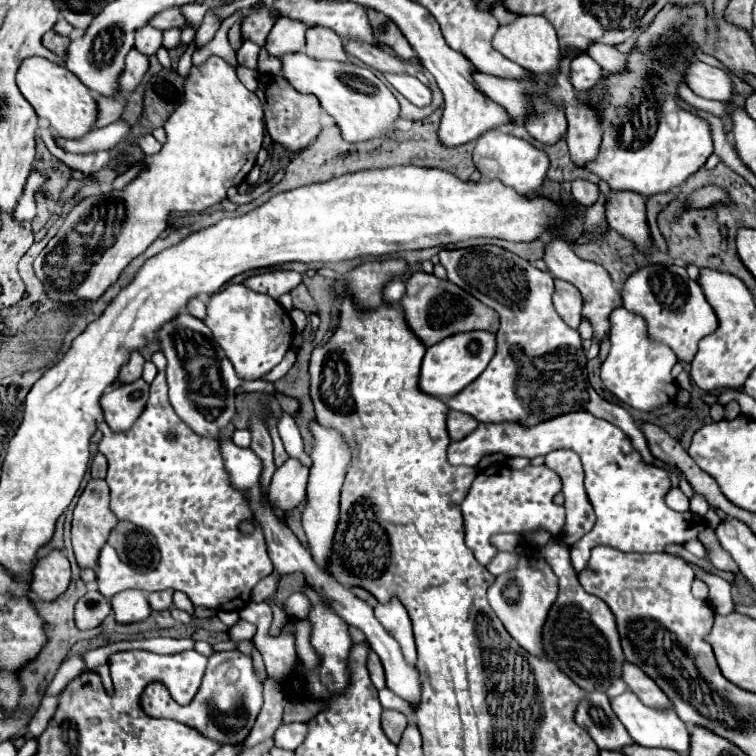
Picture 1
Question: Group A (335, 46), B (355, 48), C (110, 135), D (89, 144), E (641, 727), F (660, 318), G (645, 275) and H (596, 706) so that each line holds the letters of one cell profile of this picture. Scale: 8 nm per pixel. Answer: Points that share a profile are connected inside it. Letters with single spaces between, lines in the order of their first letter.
A
B
C D
E
F G
H

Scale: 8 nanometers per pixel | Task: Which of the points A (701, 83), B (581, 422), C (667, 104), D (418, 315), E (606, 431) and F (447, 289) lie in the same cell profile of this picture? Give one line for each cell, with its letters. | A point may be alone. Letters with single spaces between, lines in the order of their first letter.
A
B E
C
D F

